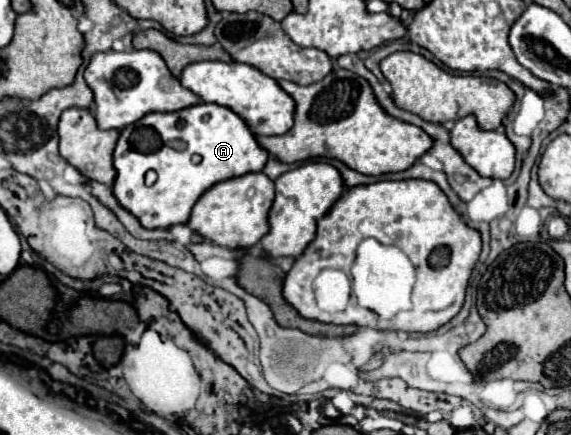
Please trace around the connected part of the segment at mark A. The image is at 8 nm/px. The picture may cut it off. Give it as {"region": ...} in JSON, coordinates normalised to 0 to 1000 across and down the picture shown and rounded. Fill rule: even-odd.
{"region":[[[350,234],[343,244],[322,248],[315,257],[266,257],[245,271],[242,280],[221,290],[210,303],[203,345],[200,345],[200,386],[207,395],[200,414],[200,446],[207,464],[231,487],[252,524],[298,524],[308,515],[326,515],[336,487],[336,474],[343,460],[378,418],[403,414],[413,405],[427,405],[434,395],[459,395],[469,372],[469,349],[452,336],[448,313],[441,299],[396,244]],[[350,354],[354,372],[340,377],[336,359]],[[259,391],[270,391],[277,400],[277,414],[270,428],[252,423],[252,405]]]}

